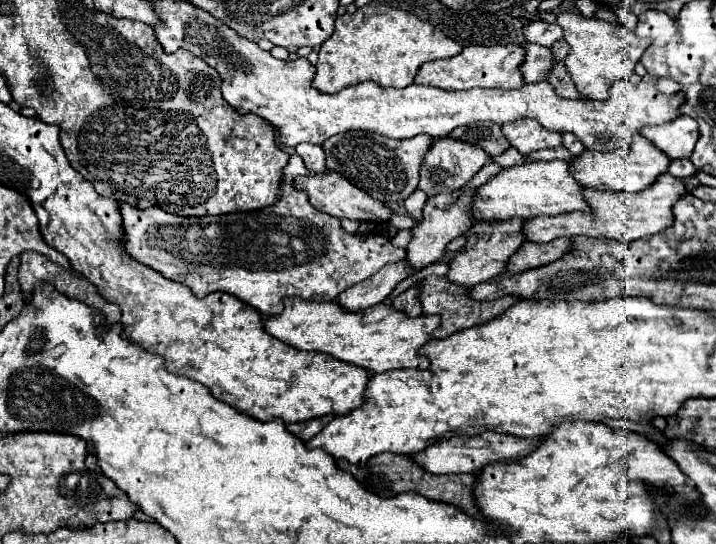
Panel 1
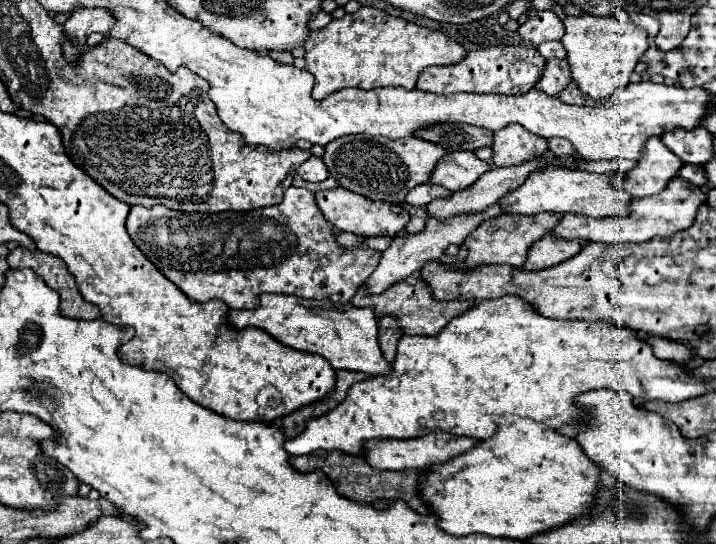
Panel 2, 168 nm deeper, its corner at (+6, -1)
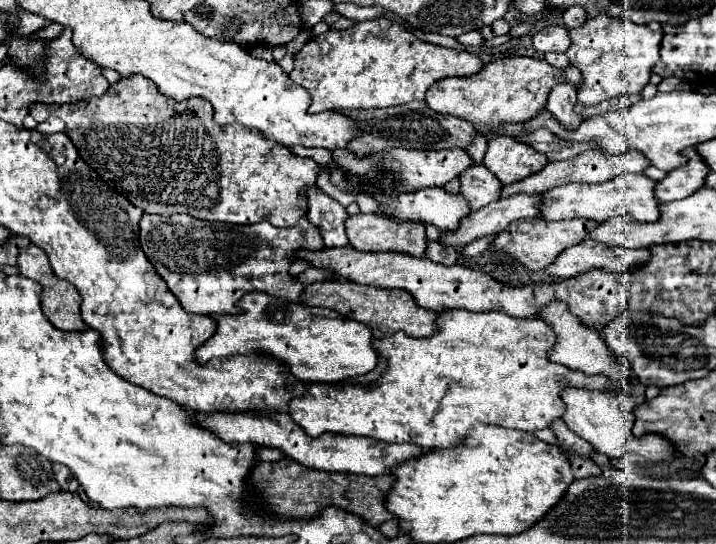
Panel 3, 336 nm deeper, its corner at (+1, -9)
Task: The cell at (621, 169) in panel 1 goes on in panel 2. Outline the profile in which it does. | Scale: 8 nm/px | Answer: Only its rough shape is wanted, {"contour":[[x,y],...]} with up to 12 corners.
{"contour":[[648,139],[644,159],[622,187],[632,197],[660,193],[684,161],[662,139]]}

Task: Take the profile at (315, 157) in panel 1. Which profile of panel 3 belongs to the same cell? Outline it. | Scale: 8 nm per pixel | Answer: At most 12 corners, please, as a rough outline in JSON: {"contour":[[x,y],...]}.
{"contour":[[309,187],[309,219],[325,247],[347,245],[345,207]]}

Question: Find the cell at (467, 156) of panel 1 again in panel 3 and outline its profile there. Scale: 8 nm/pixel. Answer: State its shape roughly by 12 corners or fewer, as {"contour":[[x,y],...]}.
{"contour":[[485,165],[459,175],[471,211],[499,199],[501,181]]}

